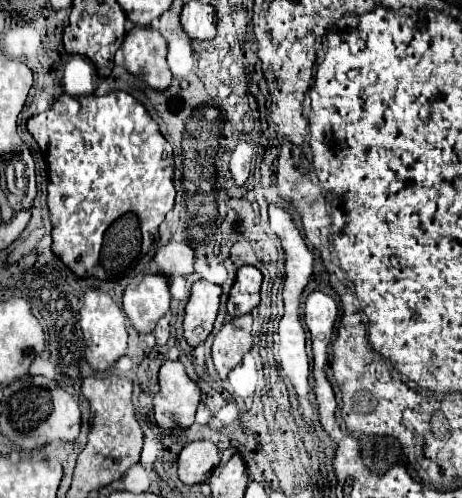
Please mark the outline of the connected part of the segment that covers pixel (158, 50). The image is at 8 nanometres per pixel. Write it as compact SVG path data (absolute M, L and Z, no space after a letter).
M134 26L122 42L124 64L134 76L142 76L156 90L170 86L172 74L166 64L166 40L152 26Z

